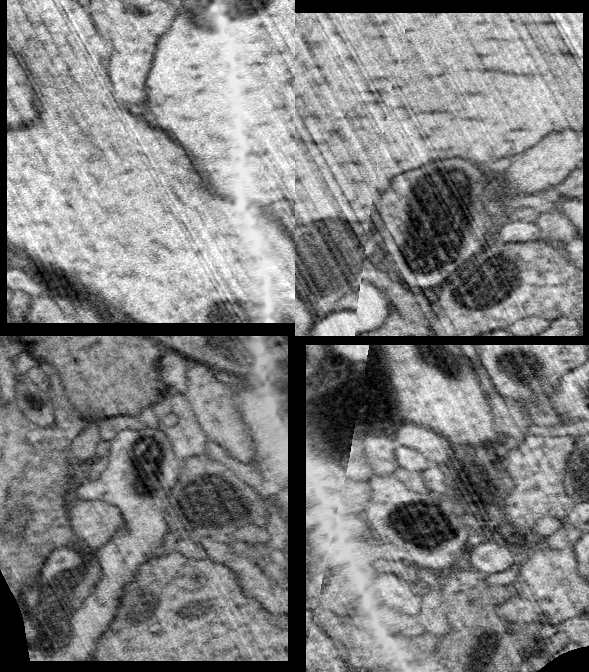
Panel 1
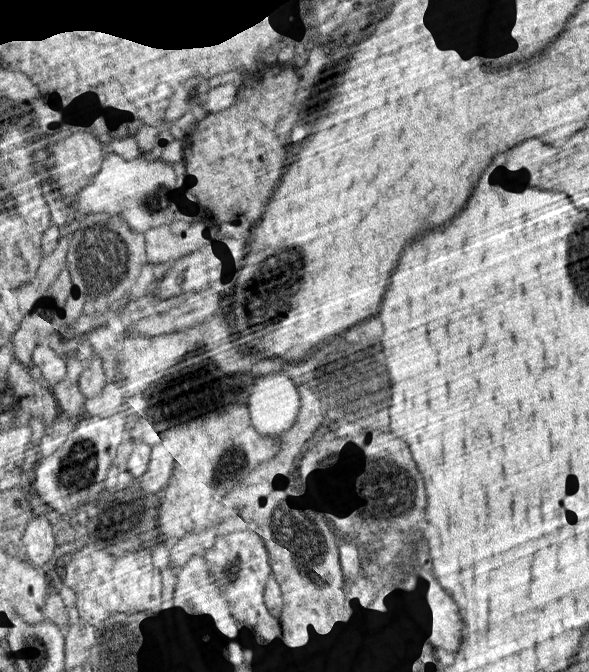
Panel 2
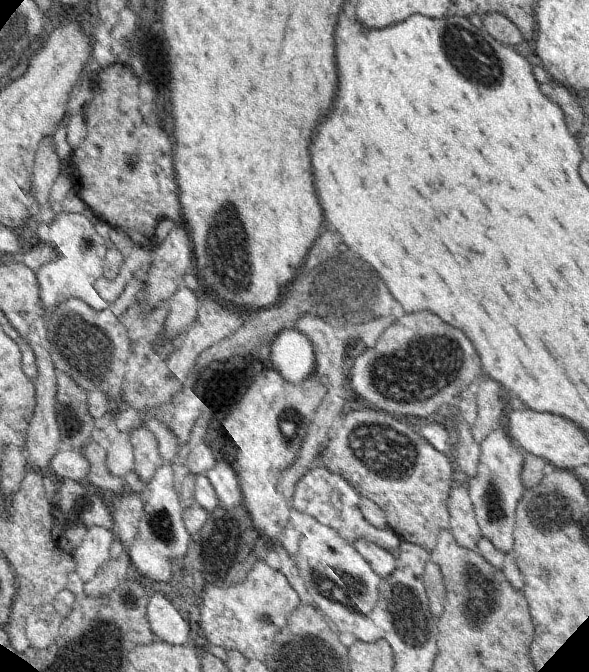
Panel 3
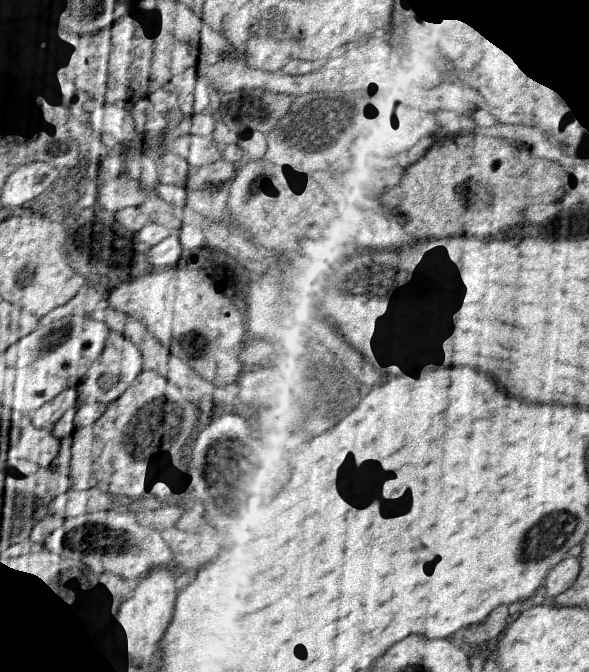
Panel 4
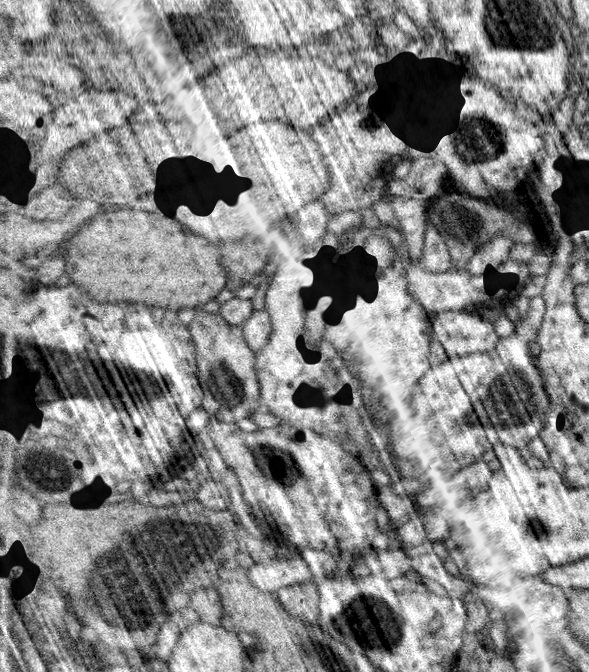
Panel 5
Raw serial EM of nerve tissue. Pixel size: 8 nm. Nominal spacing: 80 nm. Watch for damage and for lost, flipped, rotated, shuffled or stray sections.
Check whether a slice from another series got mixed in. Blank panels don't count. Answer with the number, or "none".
5

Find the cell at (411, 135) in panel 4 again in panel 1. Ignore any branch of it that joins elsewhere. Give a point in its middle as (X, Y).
(142, 467)

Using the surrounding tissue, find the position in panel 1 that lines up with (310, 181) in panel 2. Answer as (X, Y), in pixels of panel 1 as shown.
(146, 291)

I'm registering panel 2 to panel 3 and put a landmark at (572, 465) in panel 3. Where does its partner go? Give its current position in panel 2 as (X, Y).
(442, 657)

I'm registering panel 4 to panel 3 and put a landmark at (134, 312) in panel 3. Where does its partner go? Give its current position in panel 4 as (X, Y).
(320, 197)

